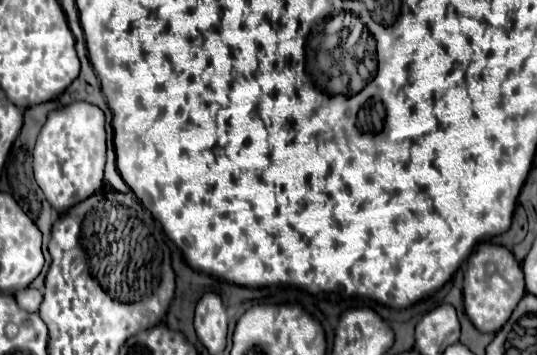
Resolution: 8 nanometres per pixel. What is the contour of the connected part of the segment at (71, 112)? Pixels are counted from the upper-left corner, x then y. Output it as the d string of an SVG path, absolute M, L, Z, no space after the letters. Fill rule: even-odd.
M72 103L56 109L48 115L42 127L36 147L34 147L34 177L40 185L46 201L58 209L66 211L72 205L88 199L102 187L106 165L106 129L104 113L96 105Z

